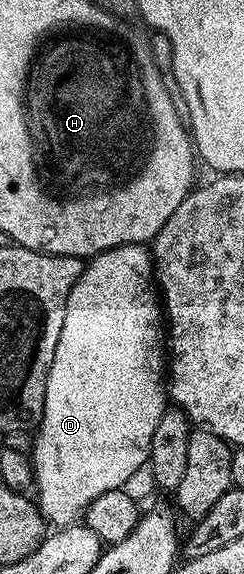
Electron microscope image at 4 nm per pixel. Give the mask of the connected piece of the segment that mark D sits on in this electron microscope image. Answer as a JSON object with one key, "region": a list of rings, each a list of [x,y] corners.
{"region":[[[131,243],[104,251],[100,255],[93,255],[87,260],[82,277],[78,277],[74,289],[70,289],[70,297],[66,301],[66,317],[62,321],[62,333],[58,337],[58,345],[54,349],[54,361],[50,361],[50,369],[46,377],[46,397],[42,417],[35,428],[36,440],[32,443],[32,451],[30,450],[34,499],[45,524],[56,529],[79,524],[84,510],[98,497],[102,497],[102,493],[118,491],[128,485],[124,483],[130,482],[135,477],[136,470],[147,464],[154,429],[158,429],[158,421],[162,421],[162,413],[169,403],[170,395],[166,390],[166,339],[162,334],[162,299],[154,282],[154,268],[149,248],[143,243]]]}

